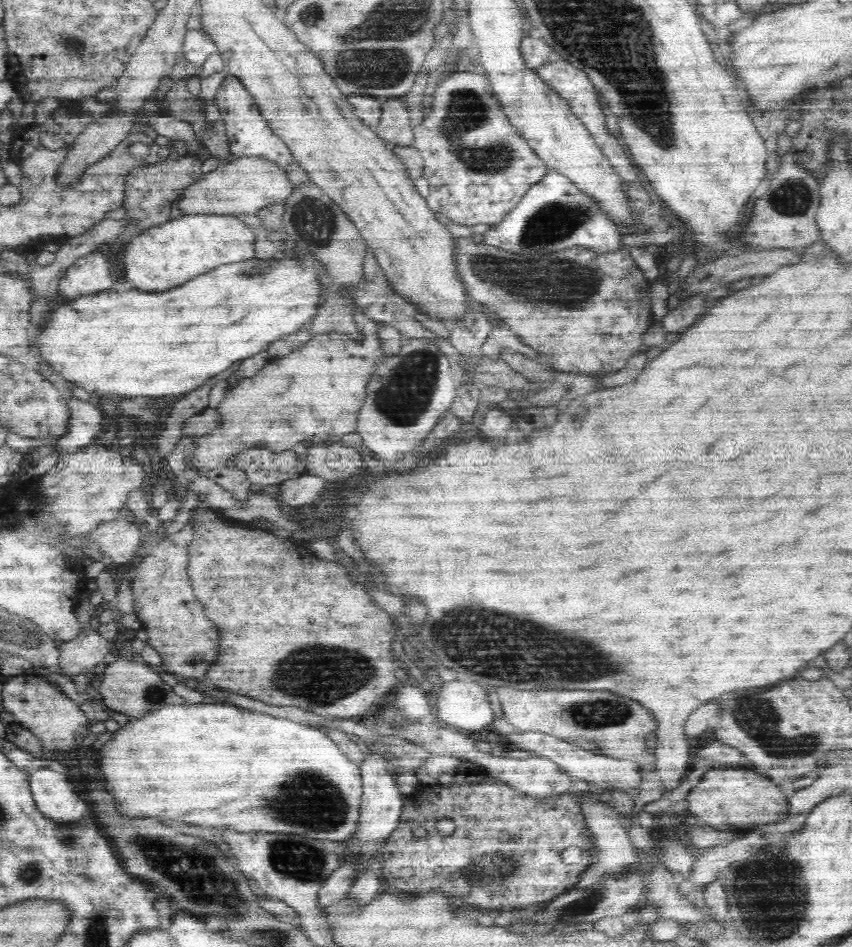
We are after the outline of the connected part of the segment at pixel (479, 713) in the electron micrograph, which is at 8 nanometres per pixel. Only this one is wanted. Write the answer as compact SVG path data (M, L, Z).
M458 677L442 683L436 694L438 717L451 728L471 732L493 723L488 688L469 677Z

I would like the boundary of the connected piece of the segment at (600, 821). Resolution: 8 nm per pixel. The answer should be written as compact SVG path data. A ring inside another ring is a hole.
M586 801L583 804L583 813L588 831L592 834L595 851L593 853L593 862L579 876L576 884L572 888L582 889L595 885L605 878L621 879L624 875L630 873L632 866L637 864L638 853L633 848L631 838L622 827L620 815L614 812L610 804L592 803Z

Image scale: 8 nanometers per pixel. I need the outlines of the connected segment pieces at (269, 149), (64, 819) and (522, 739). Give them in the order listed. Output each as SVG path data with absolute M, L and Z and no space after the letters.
M229 74L224 84L215 96L215 103L221 111L221 118L225 122L226 134L229 140L229 150L238 158L242 156L267 156L275 160L280 166L288 166L293 160L293 154L286 143L269 127L268 121L260 114L252 95L236 77Z
M45 768L29 774L34 805L44 815L44 819L50 820L59 826L70 826L81 823L89 817L86 802L74 792L72 780L62 776L54 770Z
M524 732L522 734L510 735L509 742L518 746L520 754L532 753L541 756L548 756L550 760L560 764L560 769L568 772L570 776L588 780L588 782L596 782L598 787L604 790L608 789L625 789L625 790L638 790L640 782L642 782L642 765L640 762L630 760L628 758L614 758L606 754L596 754L581 748L576 748L568 741L543 734L540 732Z

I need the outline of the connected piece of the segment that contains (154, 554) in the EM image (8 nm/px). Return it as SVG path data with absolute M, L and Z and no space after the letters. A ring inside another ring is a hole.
M167 538L160 540L147 555L143 554L140 563L132 566L134 574L128 576L128 587L132 588L134 613L147 634L147 646L154 648L162 658L158 669L178 674L180 678L195 678L201 681L206 670L210 668L210 662L214 661L214 654L218 654L218 630L214 629L214 624L206 619L202 606L194 597L192 582L186 574L186 562L188 557L185 548L174 546L174 543Z

